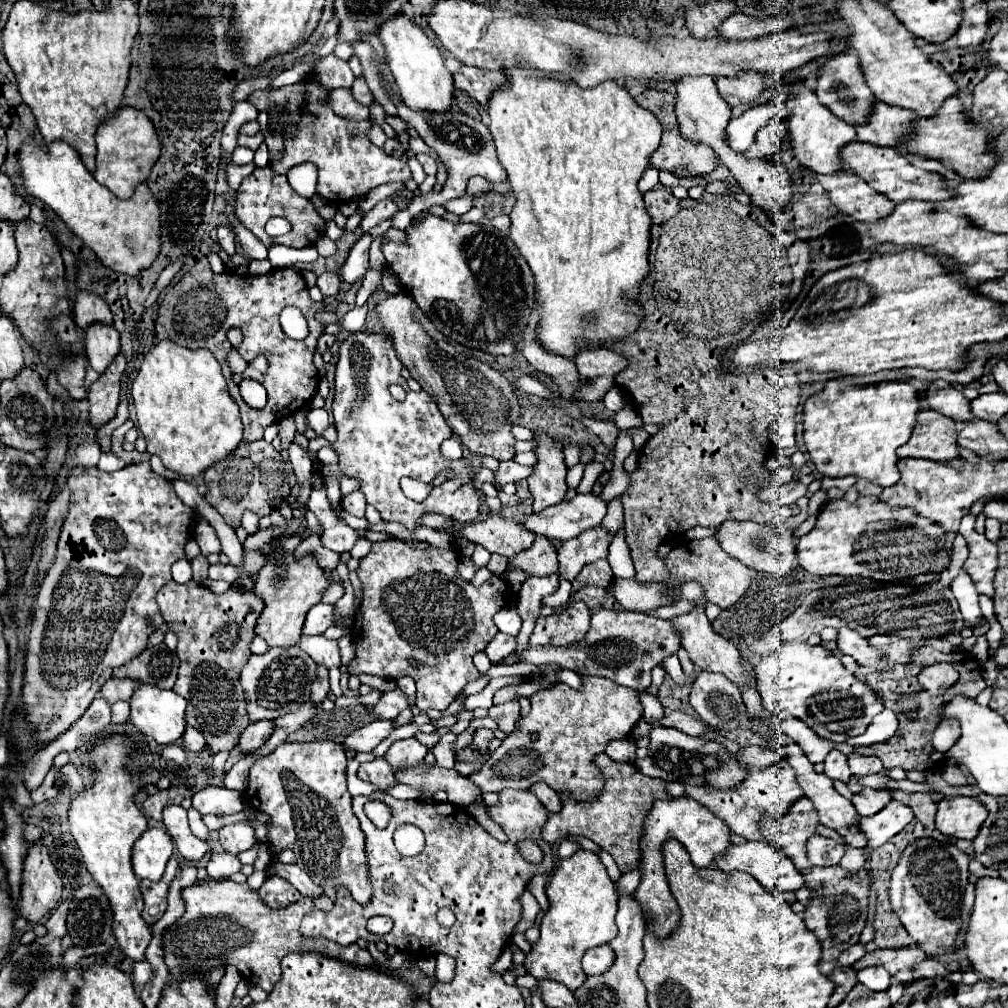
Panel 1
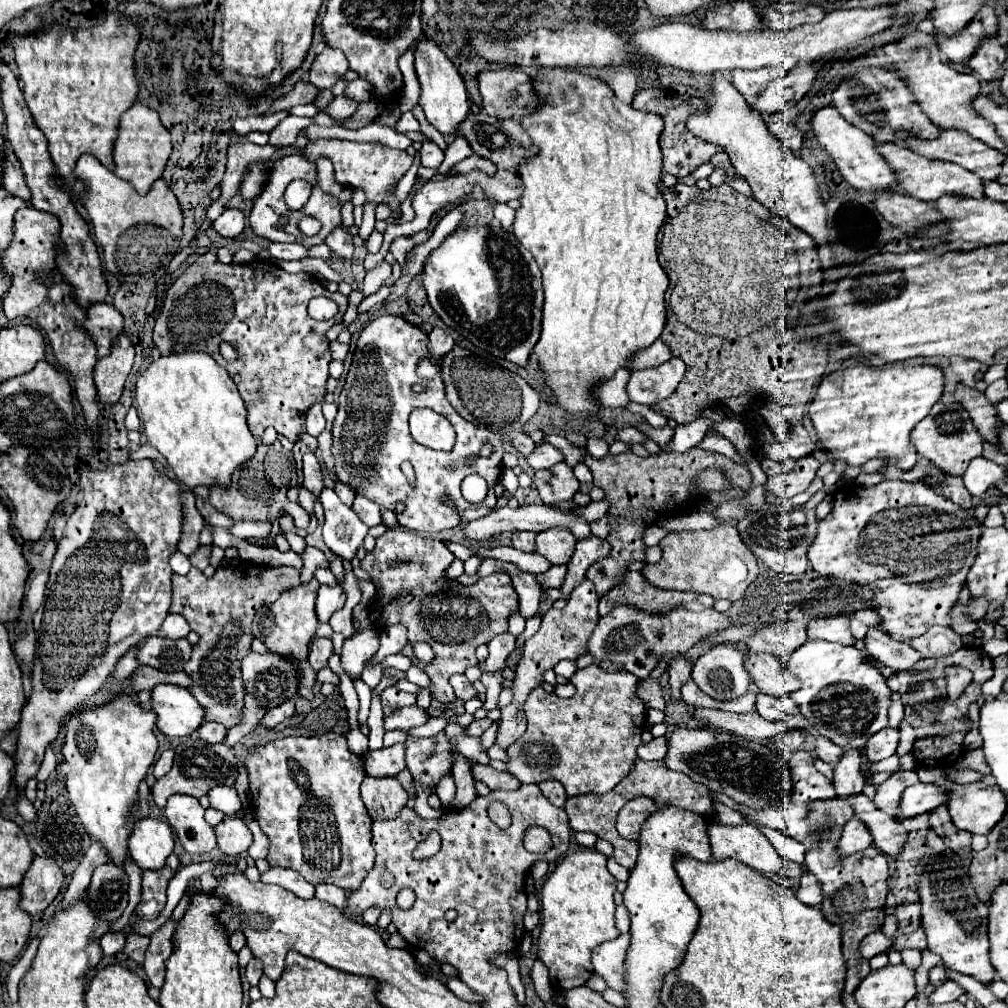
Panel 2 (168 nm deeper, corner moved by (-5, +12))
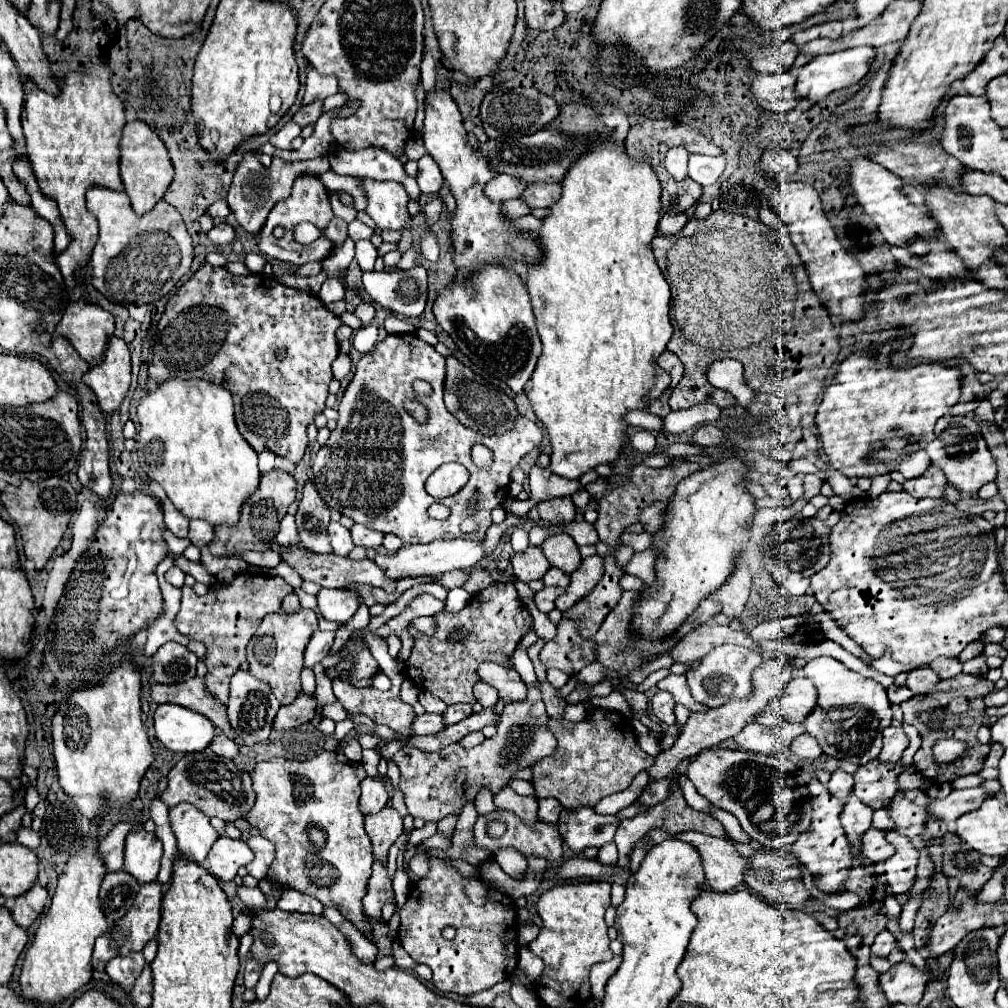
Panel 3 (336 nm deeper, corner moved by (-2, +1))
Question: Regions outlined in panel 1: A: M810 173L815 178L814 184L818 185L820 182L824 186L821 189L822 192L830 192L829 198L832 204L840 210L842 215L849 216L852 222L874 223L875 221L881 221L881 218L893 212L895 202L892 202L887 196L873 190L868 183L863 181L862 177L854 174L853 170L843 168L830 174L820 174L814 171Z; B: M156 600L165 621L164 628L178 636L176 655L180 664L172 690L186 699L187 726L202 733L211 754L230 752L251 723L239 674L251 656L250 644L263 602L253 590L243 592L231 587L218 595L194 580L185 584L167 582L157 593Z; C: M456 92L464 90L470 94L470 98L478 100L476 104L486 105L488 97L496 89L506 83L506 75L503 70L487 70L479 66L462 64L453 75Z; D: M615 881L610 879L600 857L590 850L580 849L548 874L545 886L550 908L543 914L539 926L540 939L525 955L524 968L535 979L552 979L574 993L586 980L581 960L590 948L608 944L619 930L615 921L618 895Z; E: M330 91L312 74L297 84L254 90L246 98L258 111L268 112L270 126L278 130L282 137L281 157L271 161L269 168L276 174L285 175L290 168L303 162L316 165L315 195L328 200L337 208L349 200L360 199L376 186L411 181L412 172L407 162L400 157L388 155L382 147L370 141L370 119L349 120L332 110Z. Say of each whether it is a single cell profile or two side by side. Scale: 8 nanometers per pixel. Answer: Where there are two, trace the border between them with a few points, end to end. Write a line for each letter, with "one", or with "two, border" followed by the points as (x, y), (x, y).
A: one
B: one
C: one
D: one
E: one

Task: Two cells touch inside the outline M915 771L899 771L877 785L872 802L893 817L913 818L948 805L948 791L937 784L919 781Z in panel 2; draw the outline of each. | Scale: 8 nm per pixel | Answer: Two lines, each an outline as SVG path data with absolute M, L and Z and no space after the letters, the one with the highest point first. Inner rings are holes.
M899 771L893 773L893 775L885 780L885 782L877 785L875 798L872 802L879 810L887 813L887 815L893 817L900 817L900 797L903 792L909 786L917 784L919 778L917 778L917 772L915 771Z
M917 782L900 797L900 813L904 818L931 813L943 805L948 805L948 791L937 784Z

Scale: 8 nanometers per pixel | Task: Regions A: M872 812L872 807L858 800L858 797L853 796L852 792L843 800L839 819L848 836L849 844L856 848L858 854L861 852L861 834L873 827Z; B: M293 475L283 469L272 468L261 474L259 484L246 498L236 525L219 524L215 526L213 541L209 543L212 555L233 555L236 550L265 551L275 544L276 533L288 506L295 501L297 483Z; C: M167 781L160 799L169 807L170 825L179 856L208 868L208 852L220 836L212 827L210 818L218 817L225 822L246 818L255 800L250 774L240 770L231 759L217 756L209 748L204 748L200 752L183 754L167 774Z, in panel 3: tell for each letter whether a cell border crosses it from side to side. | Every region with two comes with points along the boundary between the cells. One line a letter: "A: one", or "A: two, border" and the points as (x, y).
A: one
B: one
C: two, border (169, 808), (180, 802), (187, 802), (198, 808), (209, 818)

